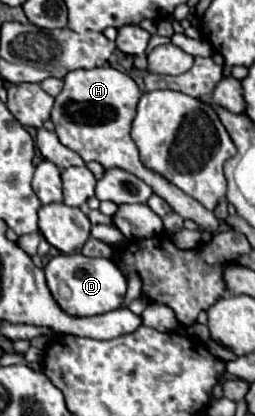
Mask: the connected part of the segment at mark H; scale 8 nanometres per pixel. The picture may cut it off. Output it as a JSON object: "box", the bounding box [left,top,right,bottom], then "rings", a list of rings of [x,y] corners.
{"box":[51,64,219,232],"rings":[[[109,64],[101,68],[91,68],[91,70],[81,68],[65,76],[65,86],[55,98],[51,120],[55,122],[55,132],[59,134],[59,140],[67,148],[75,150],[85,162],[99,162],[103,168],[121,168],[135,174],[145,184],[149,184],[153,192],[159,194],[177,214],[181,214],[183,218],[195,220],[201,226],[201,230],[209,230],[209,232],[219,230],[219,220],[213,212],[209,212],[203,204],[199,204],[191,196],[183,194],[167,178],[149,170],[139,160],[137,146],[129,136],[139,98],[141,98],[141,92],[135,80],[127,72],[121,72]]]}

